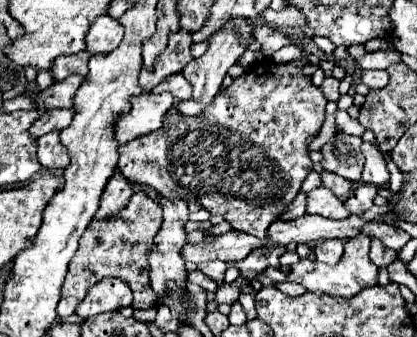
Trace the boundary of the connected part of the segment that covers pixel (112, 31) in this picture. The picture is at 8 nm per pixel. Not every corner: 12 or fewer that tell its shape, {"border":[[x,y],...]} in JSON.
{"border":[[100,16],[86,34],[86,52],[106,56],[118,48],[122,26]]}

